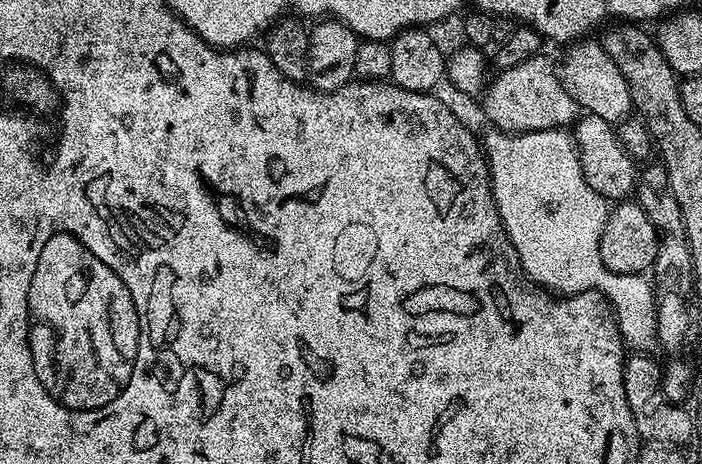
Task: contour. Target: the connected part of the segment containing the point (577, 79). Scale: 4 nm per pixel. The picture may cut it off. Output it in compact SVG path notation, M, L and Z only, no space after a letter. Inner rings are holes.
M585 38L575 41L568 50L569 52L564 56L564 68L562 64L562 79L576 103L587 115L606 118L606 122L614 126L620 124L619 120L627 121L634 112L630 86L626 86L626 78L622 78L622 70L614 66L614 58L606 54L603 43L596 41L595 44L592 38Z

